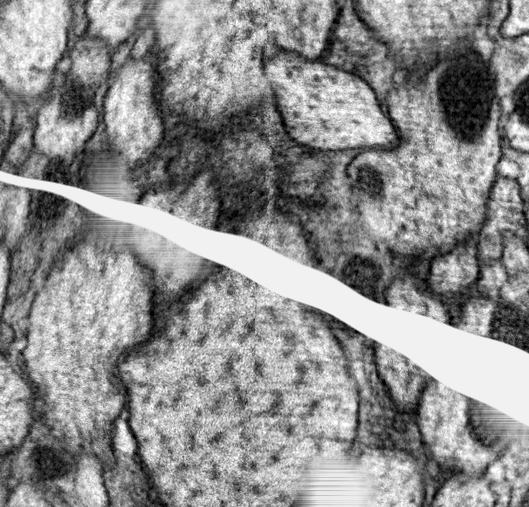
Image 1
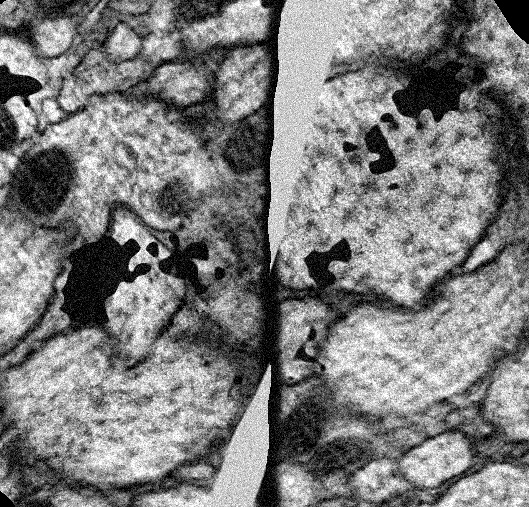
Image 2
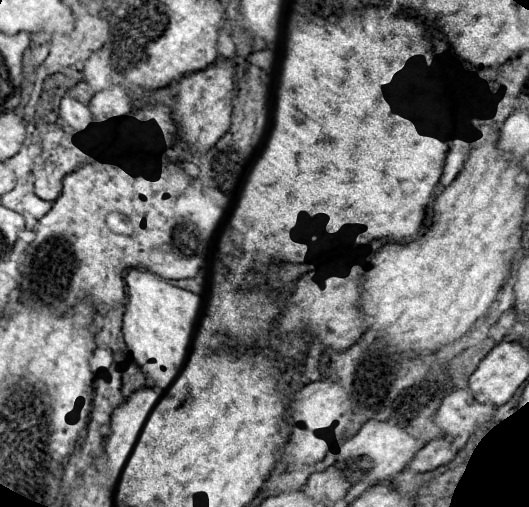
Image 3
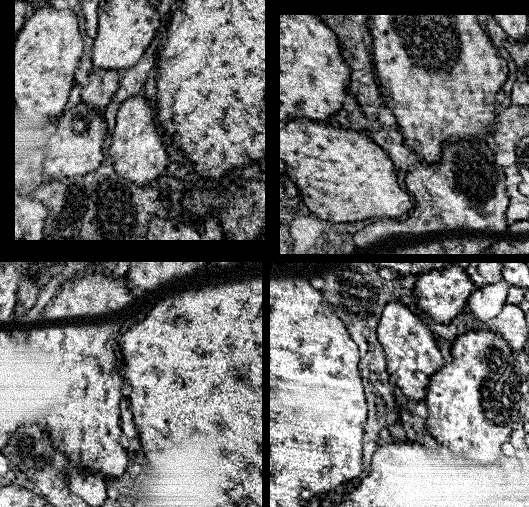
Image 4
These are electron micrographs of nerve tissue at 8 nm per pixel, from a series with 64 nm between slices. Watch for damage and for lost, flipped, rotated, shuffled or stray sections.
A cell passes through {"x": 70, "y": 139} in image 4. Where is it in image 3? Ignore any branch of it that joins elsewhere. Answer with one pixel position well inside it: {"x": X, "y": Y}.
{"x": 380, "y": 449}

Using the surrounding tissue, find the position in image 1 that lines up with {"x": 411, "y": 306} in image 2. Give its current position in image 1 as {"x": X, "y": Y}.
{"x": 120, "y": 367}

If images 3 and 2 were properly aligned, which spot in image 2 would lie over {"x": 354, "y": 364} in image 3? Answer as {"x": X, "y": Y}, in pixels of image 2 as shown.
{"x": 297, "y": 400}

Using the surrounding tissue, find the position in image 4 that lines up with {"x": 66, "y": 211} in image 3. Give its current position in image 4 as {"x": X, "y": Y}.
{"x": 492, "y": 221}

